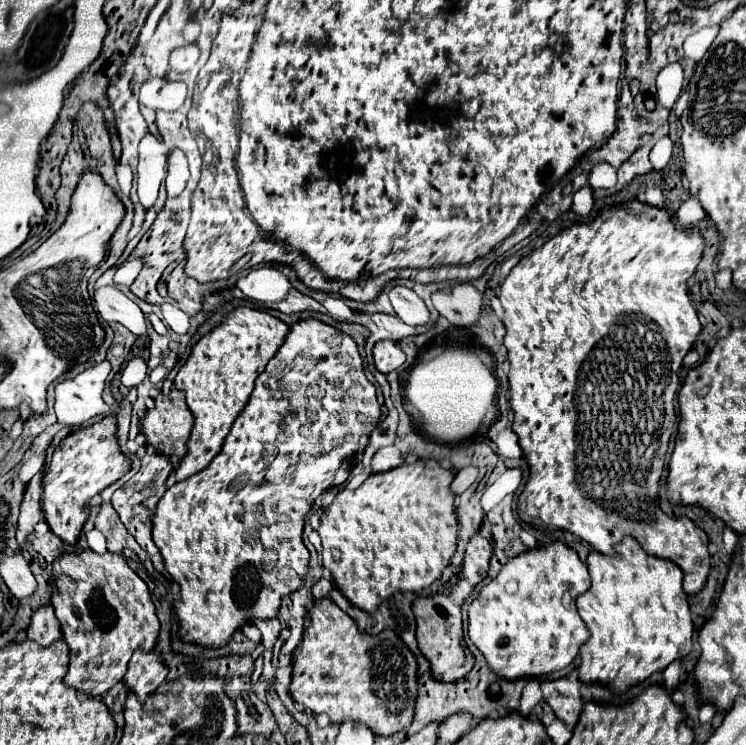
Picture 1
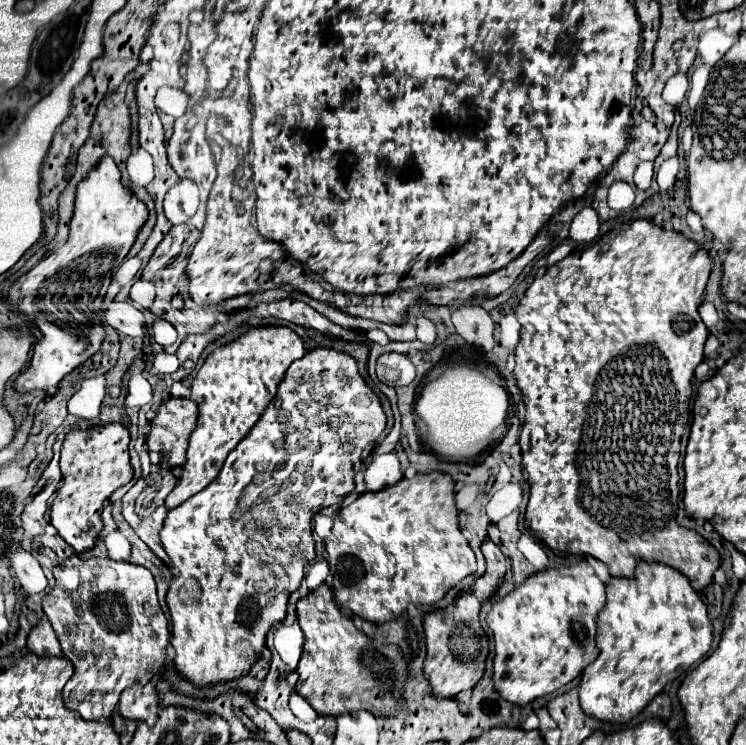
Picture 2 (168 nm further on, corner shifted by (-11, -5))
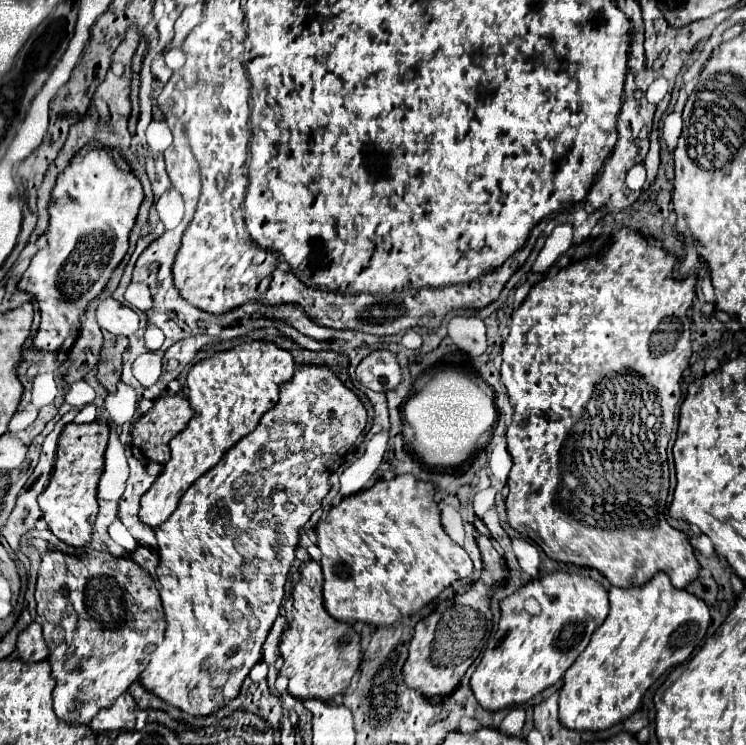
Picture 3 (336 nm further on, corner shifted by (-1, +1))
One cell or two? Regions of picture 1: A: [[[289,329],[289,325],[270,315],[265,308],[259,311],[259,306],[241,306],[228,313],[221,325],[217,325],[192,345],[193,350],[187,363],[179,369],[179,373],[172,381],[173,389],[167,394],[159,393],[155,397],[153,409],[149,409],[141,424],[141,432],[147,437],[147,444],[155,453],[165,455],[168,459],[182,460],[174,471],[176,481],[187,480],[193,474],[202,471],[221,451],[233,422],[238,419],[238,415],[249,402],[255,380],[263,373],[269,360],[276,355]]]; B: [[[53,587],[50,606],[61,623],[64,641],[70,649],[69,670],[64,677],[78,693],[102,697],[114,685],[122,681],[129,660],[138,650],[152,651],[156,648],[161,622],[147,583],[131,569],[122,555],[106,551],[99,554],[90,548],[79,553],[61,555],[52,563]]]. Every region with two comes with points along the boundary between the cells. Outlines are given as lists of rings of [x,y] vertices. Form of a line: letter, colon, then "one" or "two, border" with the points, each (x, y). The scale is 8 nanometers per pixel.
A: two, border (174, 387), (184, 394), (186, 405), (194, 418), (186, 443), (187, 451), (182, 460)
B: one

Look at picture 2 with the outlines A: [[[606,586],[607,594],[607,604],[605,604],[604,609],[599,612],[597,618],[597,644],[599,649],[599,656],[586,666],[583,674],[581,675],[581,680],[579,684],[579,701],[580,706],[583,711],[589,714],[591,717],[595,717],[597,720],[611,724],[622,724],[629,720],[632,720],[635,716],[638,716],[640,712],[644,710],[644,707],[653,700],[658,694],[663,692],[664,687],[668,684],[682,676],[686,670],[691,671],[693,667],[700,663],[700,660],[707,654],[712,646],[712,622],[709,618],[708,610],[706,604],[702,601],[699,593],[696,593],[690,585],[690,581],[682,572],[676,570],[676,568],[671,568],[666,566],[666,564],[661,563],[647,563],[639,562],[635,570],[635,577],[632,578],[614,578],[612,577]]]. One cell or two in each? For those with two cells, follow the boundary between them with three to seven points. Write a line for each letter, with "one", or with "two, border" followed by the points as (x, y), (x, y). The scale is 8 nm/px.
A: one

